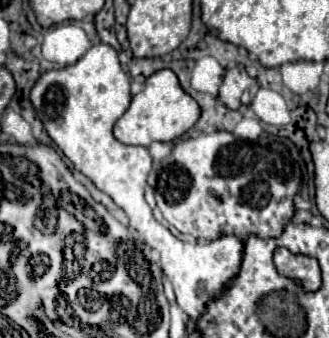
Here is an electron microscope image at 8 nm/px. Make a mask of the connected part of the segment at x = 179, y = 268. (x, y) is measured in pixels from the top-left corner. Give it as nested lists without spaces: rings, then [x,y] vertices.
[[[99,43],[93,45],[75,65],[45,71],[31,89],[31,103],[43,121],[45,131],[73,167],[89,177],[99,191],[107,193],[115,205],[125,211],[133,243],[137,248],[145,245],[141,249],[145,259],[149,259],[150,267],[151,261],[157,261],[161,267],[161,283],[171,281],[179,307],[191,319],[197,319],[205,309],[205,303],[213,299],[221,287],[227,287],[233,281],[233,275],[237,275],[243,241],[235,235],[223,235],[206,242],[189,233],[181,233],[163,217],[157,207],[155,188],[149,184],[161,173],[163,159],[155,161],[145,147],[123,145],[113,137],[115,121],[131,103],[129,83],[131,79],[123,73],[117,51],[111,45]]]

